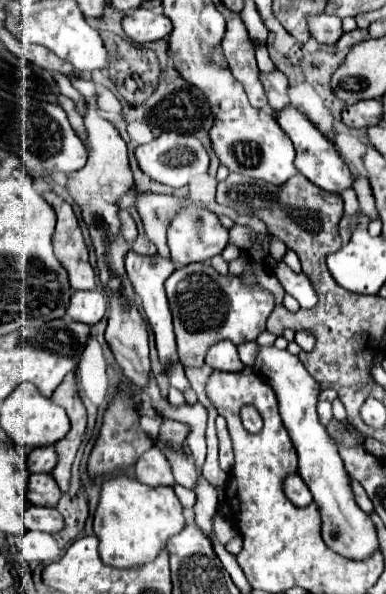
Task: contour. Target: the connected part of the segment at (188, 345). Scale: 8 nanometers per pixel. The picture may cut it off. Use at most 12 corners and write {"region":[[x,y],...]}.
{"region":[[206,263],[164,285],[184,367],[256,341],[274,295]]}

